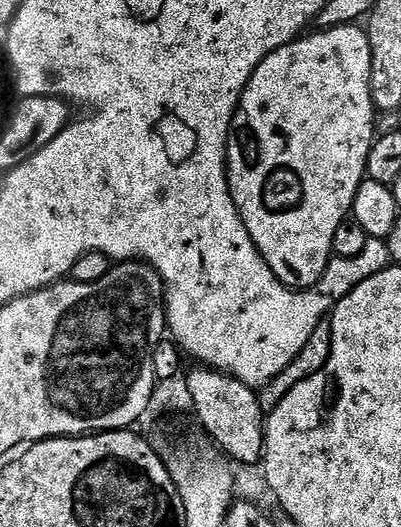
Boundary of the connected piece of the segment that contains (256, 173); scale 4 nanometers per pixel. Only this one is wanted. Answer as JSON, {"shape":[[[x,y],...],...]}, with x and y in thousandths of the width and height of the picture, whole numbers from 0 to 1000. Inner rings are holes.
{"shape":[[[890,44],[781,61],[743,70],[721,85],[696,89],[676,104],[666,104],[656,120],[646,120],[646,127],[631,137],[606,173],[601,192],[591,199],[591,213],[581,218],[566,285],[571,368],[581,372],[586,393],[636,469],[656,484],[656,491],[676,507],[681,520],[723,548],[778,548],[798,543],[800,526],[810,518],[810,509],[820,505],[823,488],[830,486],[835,438],[845,433],[845,423],[855,423],[860,414],[873,410],[885,370],[895,362],[900,345],[913,342],[915,294],[925,287],[935,258],[935,247],[930,247],[935,209],[925,188],[925,82],[918,61]]]}

